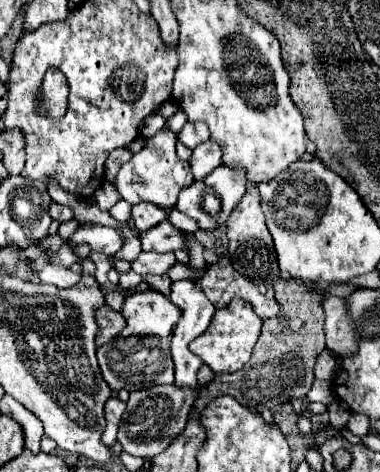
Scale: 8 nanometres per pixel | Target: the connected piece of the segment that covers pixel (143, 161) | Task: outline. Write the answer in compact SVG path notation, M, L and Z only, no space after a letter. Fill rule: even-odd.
M163 128L153 138L147 140L147 144L141 152L133 154L133 158L125 166L121 166L117 180L115 180L115 186L117 186L119 194L123 196L123 200L127 200L129 204L153 202L161 208L173 208L181 188L185 188L193 182L193 174L189 172L189 164L185 160L183 160L183 186L175 178L177 168L181 164L179 156L175 154L175 142L177 142L177 136L173 132L169 132L167 128Z

